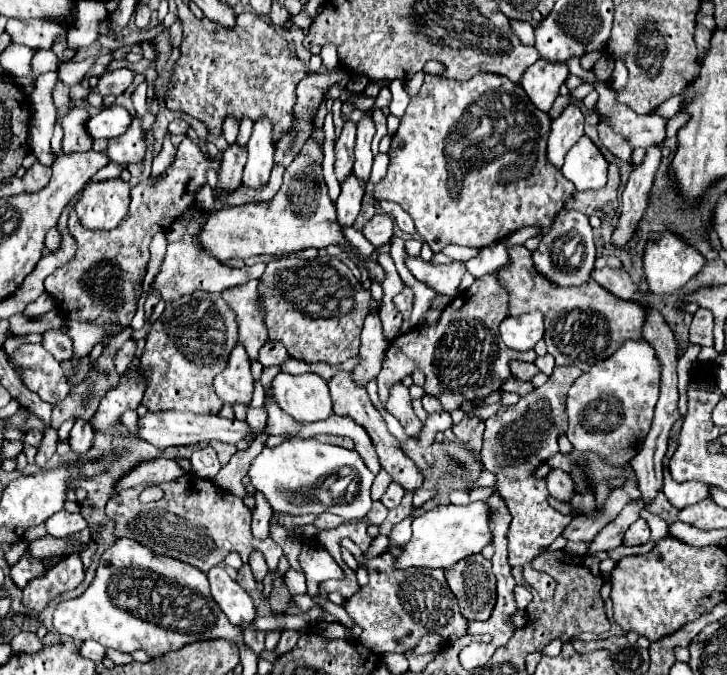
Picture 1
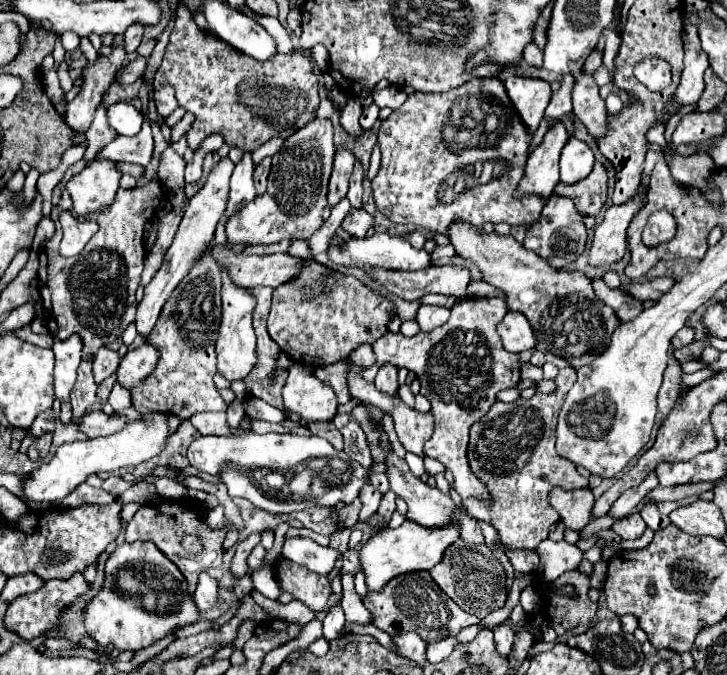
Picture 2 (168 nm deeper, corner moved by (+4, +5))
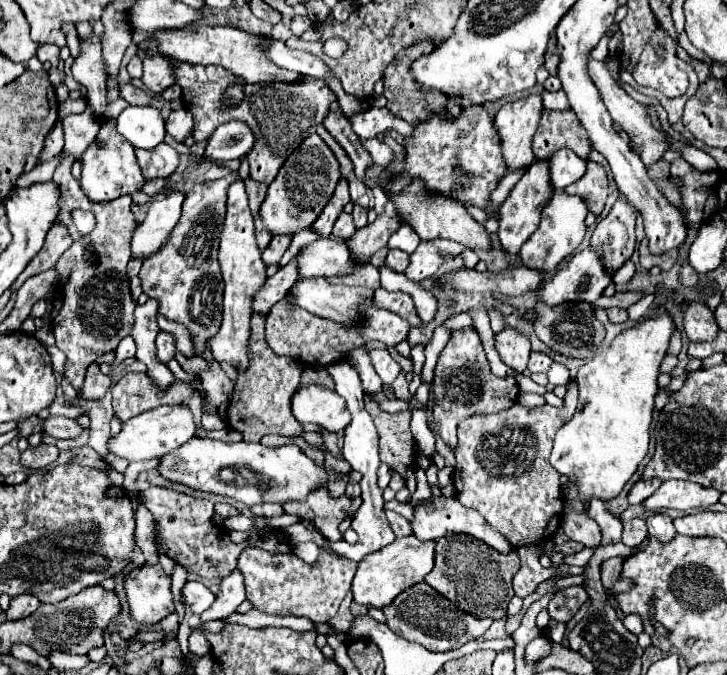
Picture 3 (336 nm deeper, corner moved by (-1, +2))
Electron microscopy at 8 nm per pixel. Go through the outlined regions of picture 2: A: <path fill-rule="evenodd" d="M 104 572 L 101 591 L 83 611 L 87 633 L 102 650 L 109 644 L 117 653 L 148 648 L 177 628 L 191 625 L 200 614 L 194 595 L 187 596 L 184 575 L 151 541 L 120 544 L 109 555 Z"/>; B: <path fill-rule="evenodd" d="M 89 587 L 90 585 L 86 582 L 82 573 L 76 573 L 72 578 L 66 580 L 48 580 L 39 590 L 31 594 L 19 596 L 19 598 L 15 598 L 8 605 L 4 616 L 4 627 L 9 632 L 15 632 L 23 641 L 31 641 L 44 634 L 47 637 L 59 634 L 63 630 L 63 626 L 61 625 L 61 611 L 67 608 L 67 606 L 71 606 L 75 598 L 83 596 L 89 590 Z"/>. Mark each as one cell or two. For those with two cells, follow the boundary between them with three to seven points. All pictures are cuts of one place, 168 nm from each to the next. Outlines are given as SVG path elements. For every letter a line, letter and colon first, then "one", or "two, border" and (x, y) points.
A: one
B: one

